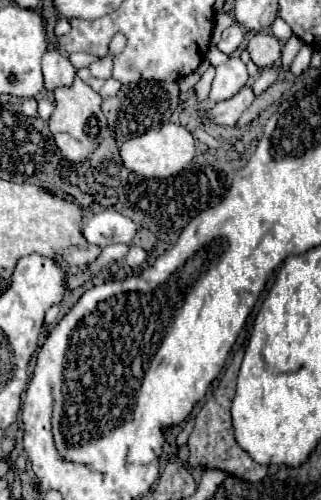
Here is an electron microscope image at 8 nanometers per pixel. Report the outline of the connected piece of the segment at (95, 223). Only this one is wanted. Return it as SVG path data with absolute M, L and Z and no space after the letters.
M104 210L104 212L88 218L88 222L82 228L82 234L84 234L86 242L104 248L108 244L118 244L118 242L130 244L136 230L138 230L138 226L130 218L126 218L114 210Z

